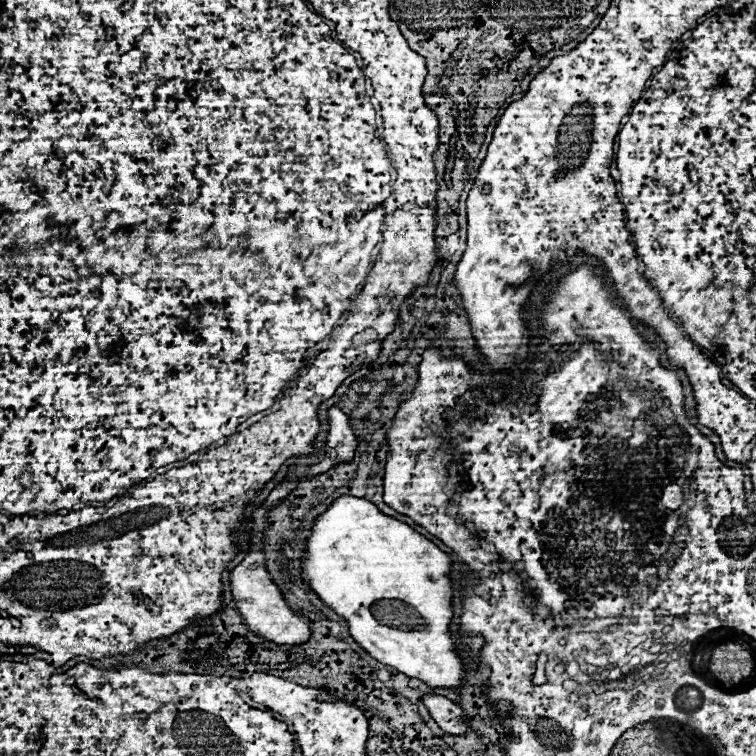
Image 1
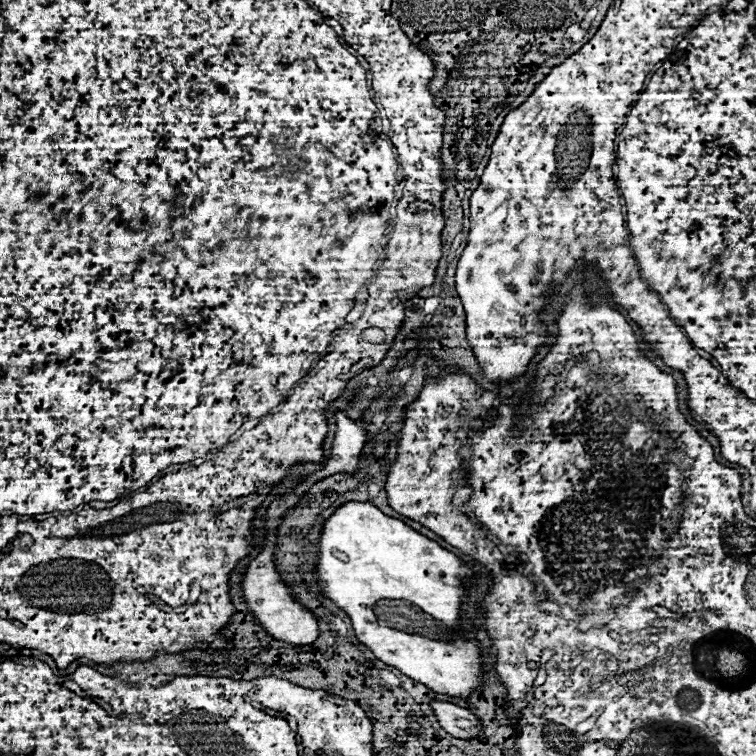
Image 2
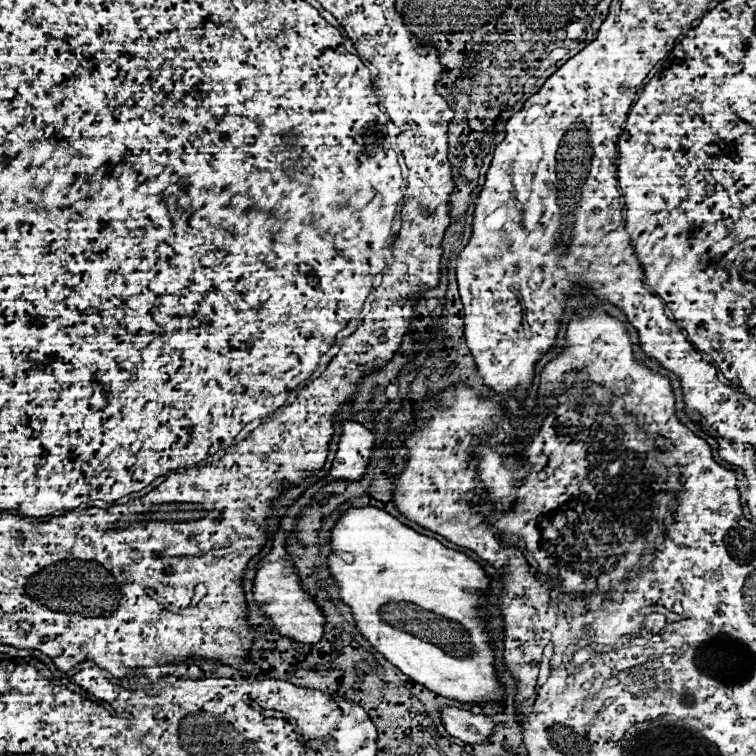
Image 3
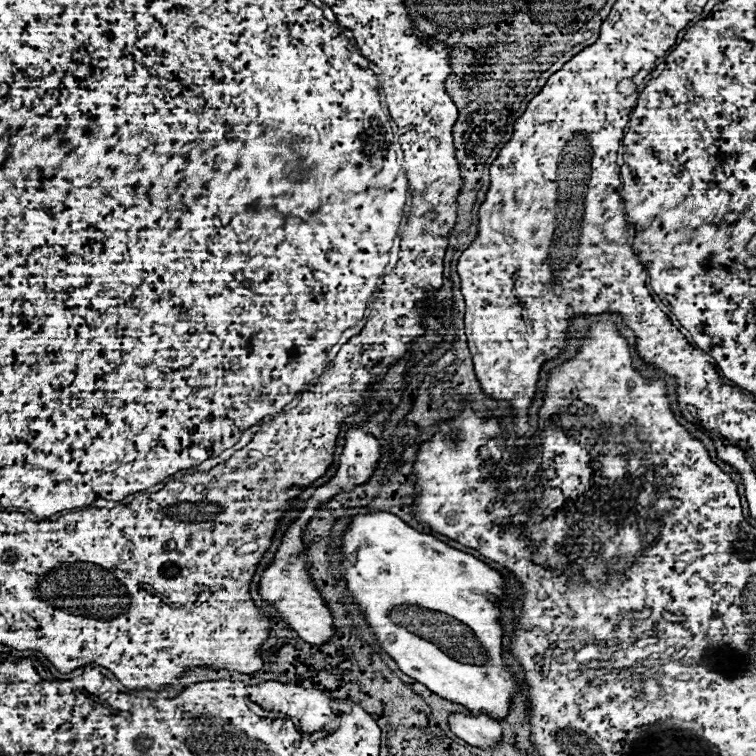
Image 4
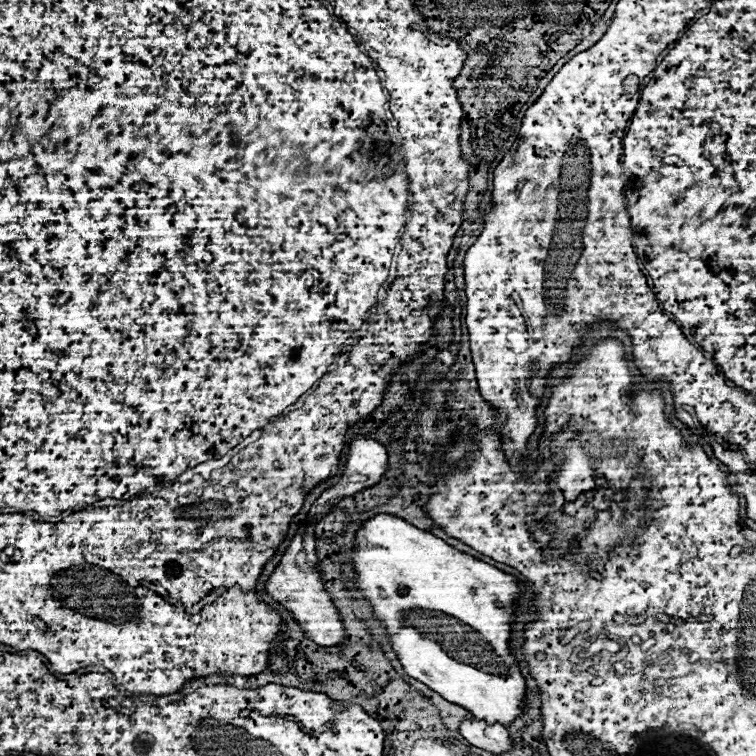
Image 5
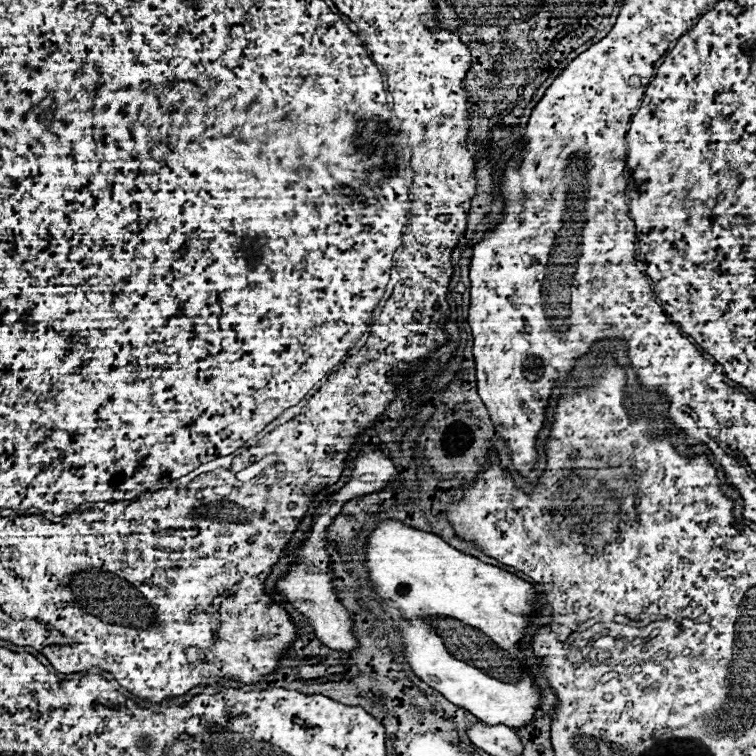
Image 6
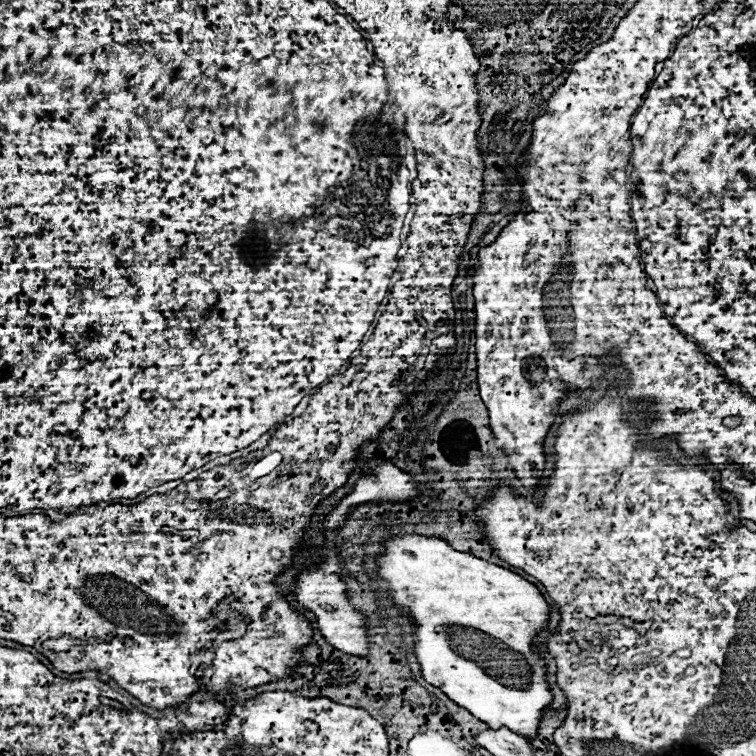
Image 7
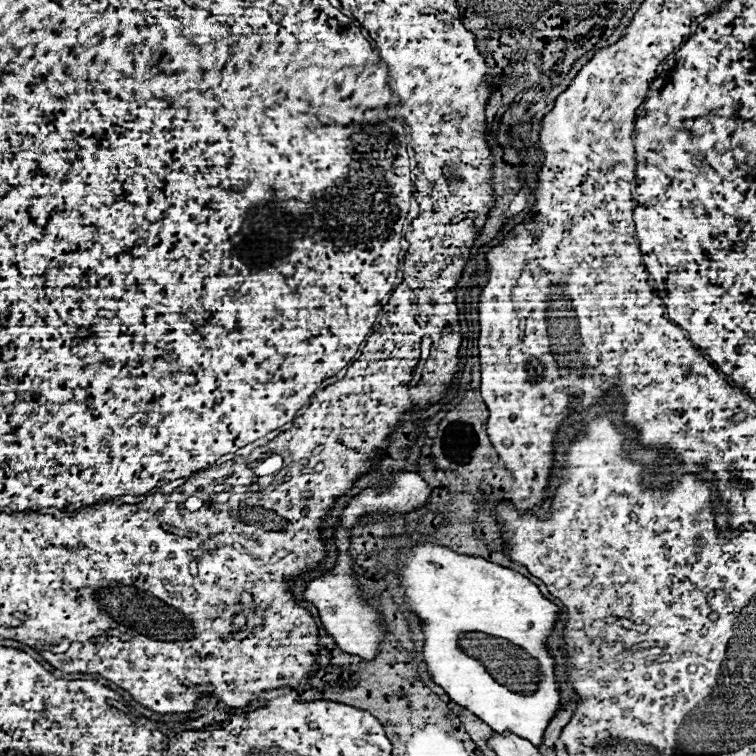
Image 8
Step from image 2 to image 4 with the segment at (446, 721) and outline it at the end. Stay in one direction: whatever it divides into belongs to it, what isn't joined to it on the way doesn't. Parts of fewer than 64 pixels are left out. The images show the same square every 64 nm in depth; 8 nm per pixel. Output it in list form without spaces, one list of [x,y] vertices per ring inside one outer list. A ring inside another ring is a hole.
[[[454,714],[450,718],[452,732],[466,744],[476,748],[496,748],[502,742],[502,726],[488,716],[462,716]]]

